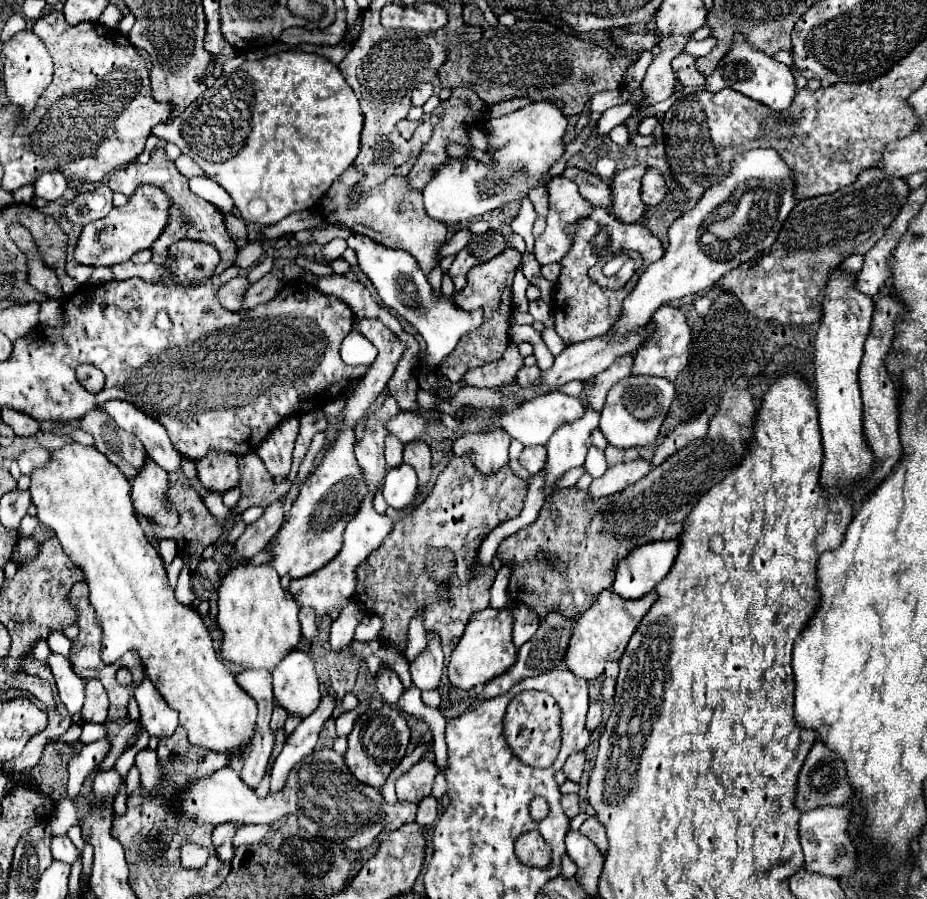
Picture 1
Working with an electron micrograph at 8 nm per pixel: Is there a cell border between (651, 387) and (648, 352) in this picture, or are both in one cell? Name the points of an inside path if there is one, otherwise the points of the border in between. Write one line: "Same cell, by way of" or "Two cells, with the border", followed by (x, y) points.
Two cells, with the border (632, 375), (660, 377), (665, 378), (666, 380), (669, 380), (670, 382), (674, 383)

